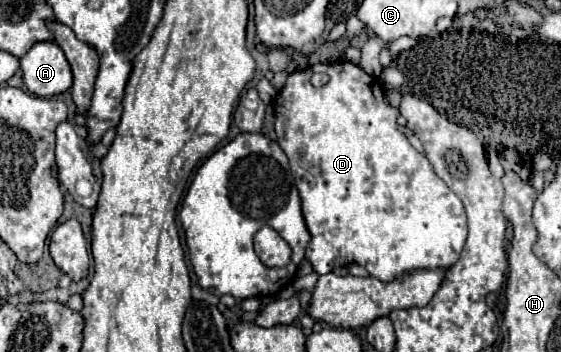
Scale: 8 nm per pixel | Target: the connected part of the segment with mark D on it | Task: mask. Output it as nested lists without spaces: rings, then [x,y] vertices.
[[[339,61],[321,63],[319,71],[329,73],[329,83],[321,89],[311,85],[313,69],[295,71],[287,77],[283,93],[275,99],[277,143],[289,157],[303,201],[303,217],[311,233],[305,257],[319,275],[349,263],[363,265],[379,281],[395,281],[403,273],[417,269],[451,267],[467,239],[467,215],[461,199],[437,177],[423,153],[411,147],[397,127],[399,111],[385,101],[383,87],[361,67]]]

